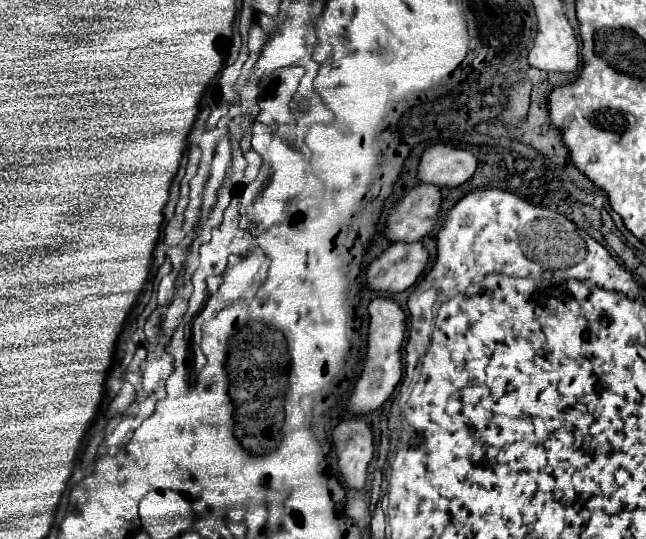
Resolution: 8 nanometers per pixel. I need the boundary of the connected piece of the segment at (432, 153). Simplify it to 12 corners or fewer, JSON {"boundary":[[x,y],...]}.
{"boundary":[[435,144],[419,162],[419,178],[461,186],[479,160],[453,144]]}

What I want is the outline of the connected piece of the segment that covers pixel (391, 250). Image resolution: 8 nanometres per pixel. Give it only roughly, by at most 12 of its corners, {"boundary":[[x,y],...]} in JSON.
{"boundary":[[423,242],[391,244],[367,270],[371,290],[403,292],[429,264]]}

